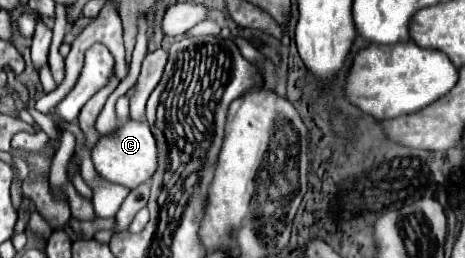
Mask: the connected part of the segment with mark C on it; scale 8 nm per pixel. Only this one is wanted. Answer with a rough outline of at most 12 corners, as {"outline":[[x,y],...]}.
{"outline":[[128,120],[100,136],[90,156],[100,178],[150,182],[156,140]]}

